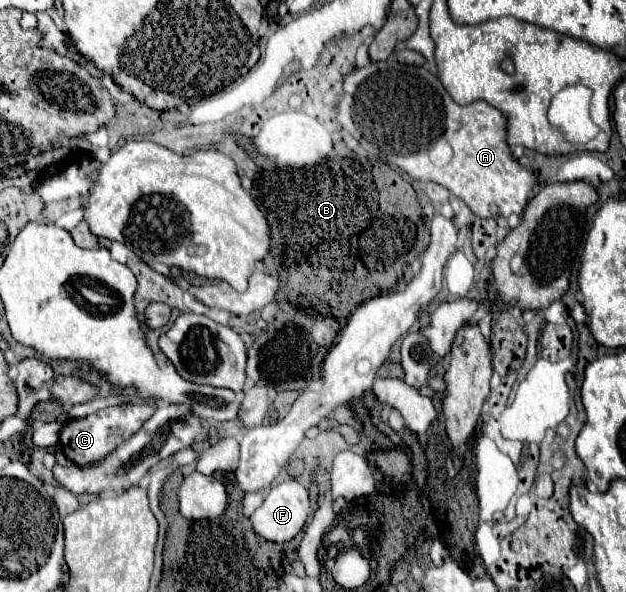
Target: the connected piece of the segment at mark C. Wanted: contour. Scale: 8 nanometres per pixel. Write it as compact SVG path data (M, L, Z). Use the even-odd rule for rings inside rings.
M131 403L131 405L115 405L99 409L87 417L81 419L69 419L59 433L59 443L67 459L79 465L95 463L103 459L107 453L111 453L117 445L121 445L125 439L129 439L141 425L153 415L153 407L147 403Z

